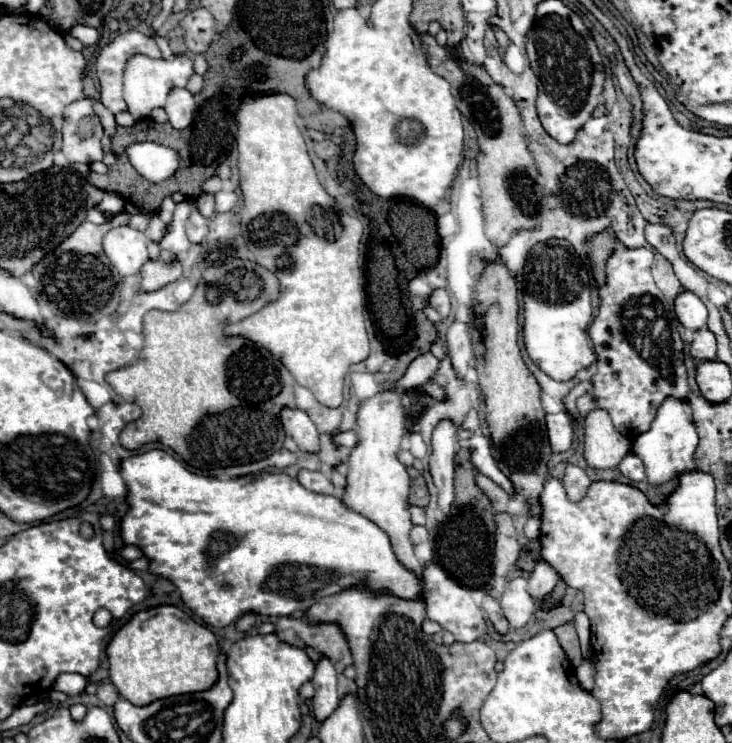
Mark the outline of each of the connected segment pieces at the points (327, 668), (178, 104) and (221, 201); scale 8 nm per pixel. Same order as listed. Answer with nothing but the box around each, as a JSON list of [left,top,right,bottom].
[[312,656,340,722],[164,88,197,130],[216,192,238,212]]

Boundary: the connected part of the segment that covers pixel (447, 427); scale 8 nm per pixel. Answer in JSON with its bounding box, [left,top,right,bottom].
[430,418,458,514]

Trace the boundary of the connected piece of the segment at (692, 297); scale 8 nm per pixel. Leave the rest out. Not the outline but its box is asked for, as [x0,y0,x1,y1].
[674,290,708,330]

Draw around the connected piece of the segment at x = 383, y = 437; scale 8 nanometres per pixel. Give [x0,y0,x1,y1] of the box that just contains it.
[342,388,422,572]

